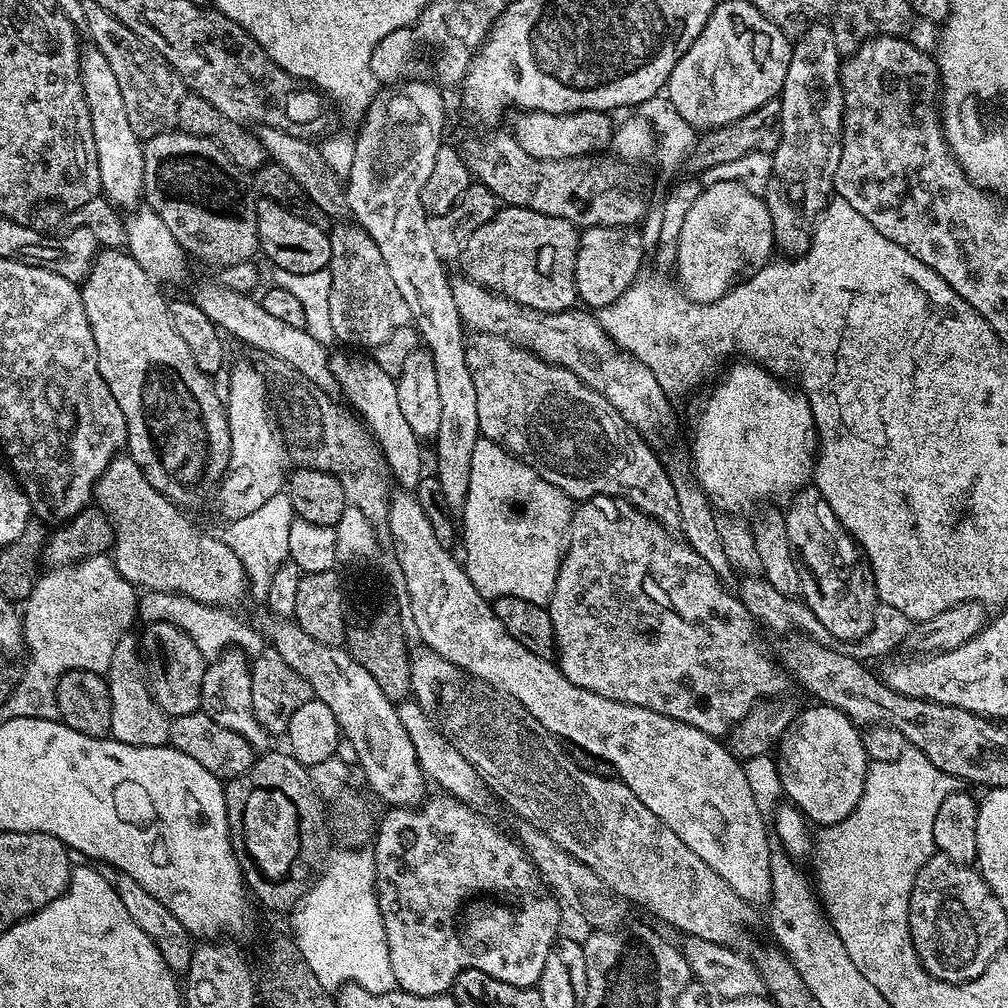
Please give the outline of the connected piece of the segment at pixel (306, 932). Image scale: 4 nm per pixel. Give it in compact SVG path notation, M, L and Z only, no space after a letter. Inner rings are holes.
M347 846L333 851L327 857L322 871L304 894L298 907L291 913L292 929L290 935L295 940L306 966L314 970L314 978L329 990L341 986L357 984L374 994L391 992L397 987L394 970L390 966L390 950L386 942L386 930L380 913L380 903L376 897L376 858L371 851L357 850Z

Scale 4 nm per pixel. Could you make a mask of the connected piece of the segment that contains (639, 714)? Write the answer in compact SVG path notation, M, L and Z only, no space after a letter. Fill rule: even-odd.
M396 490L391 493L388 501L388 536L396 551L393 552L394 558L406 582L410 610L414 610L414 623L418 625L419 643L423 647L434 650L474 678L522 702L522 706L526 706L526 710L530 710L530 714L534 714L534 718L538 718L538 722L542 722L542 726L546 726L546 730L561 741L569 745L577 744L582 751L613 764L616 767L615 775L662 823L670 826L670 830L674 830L674 834L678 834L678 838L682 838L682 842L686 842L686 846L690 846L690 850L694 850L694 854L698 854L698 858L702 858L702 862L706 862L706 866L710 866L718 878L722 878L753 906L769 903L772 894L770 854L773 851L768 845L770 828L767 823L764 825L765 813L760 812L758 802L754 802L743 763L717 737L707 736L689 724L671 720L654 710L611 700L574 686L574 682L566 679L552 660L538 658L538 654L530 654L522 642L514 642L514 638L506 634L506 626L498 622L491 603L478 594L478 590L474 590L464 572L463 563L457 557L455 560L453 553L438 542L434 526L430 526L430 518L426 518L426 513L422 511L422 506L418 506L411 491Z

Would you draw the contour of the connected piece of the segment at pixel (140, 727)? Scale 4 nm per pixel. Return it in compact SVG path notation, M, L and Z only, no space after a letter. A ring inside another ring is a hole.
M125 634L114 646L113 657L106 673L110 690L110 736L111 739L138 746L139 748L163 748L168 744L170 717L158 706L150 680L144 677L144 664L138 640ZM140 656L141 660L140 661Z

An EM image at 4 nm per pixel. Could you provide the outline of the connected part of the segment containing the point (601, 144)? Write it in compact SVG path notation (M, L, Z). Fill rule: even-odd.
M521 111L516 120L514 135L518 146L539 160L574 160L600 154L611 145L614 135L612 116L607 112L567 112L566 115L549 112Z

